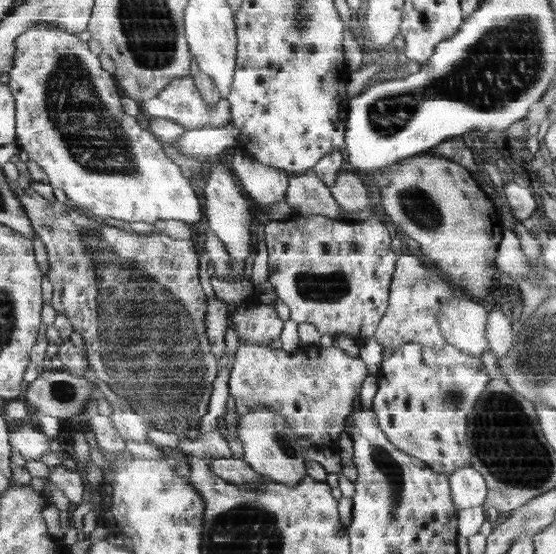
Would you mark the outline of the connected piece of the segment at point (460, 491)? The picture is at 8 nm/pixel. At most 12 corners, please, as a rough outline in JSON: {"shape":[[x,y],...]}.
{"shape":[[471,466],[448,480],[456,510],[482,506],[484,478]]}

